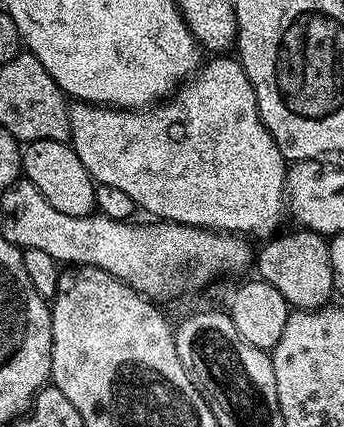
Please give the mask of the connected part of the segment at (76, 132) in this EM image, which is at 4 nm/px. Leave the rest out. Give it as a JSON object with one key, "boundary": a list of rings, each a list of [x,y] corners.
{"boundary":[[[213,57],[204,64],[170,98],[161,101],[152,109],[118,109],[115,107],[103,107],[92,103],[74,102],[69,108],[69,138],[74,153],[83,161],[87,173],[91,176],[94,184],[112,185],[131,197],[131,201],[138,208],[146,211],[146,216],[157,221],[166,223],[182,223],[188,227],[203,227],[207,231],[220,231],[232,233],[242,237],[254,235],[257,241],[265,241],[278,234],[282,230],[281,218],[287,215],[287,196],[285,194],[285,177],[287,174],[287,160],[281,155],[279,145],[271,137],[271,133],[263,125],[261,114],[257,108],[255,89],[243,69],[243,65],[236,59],[225,59],[229,57]]]}

